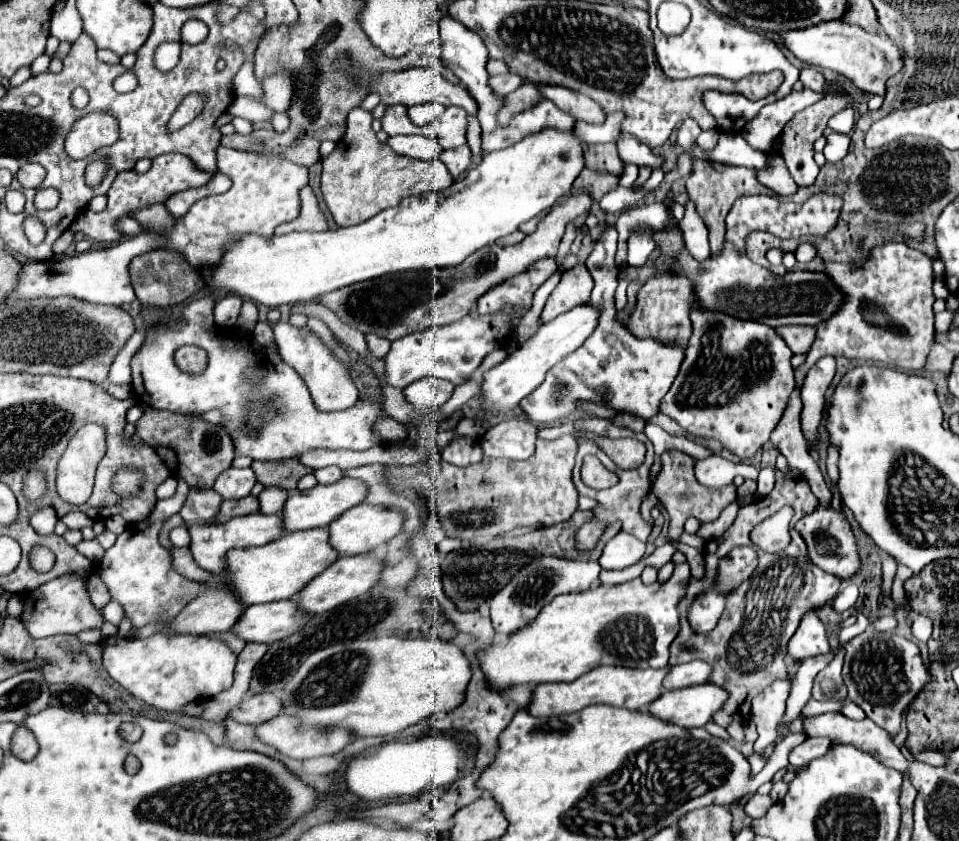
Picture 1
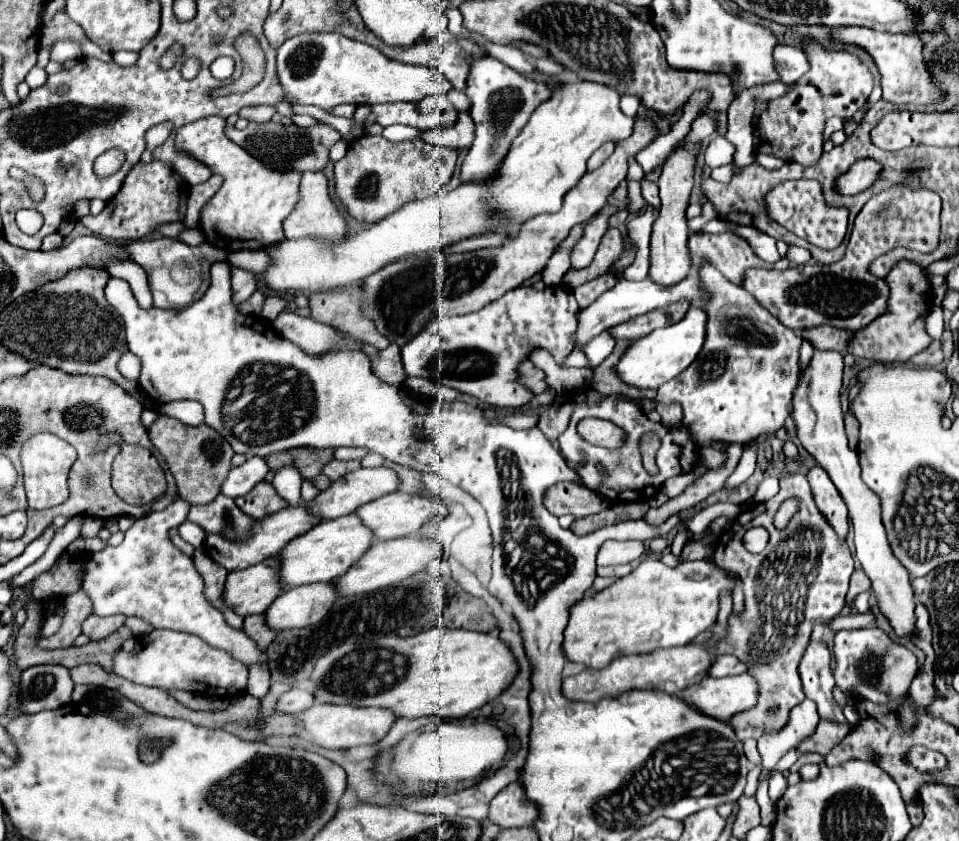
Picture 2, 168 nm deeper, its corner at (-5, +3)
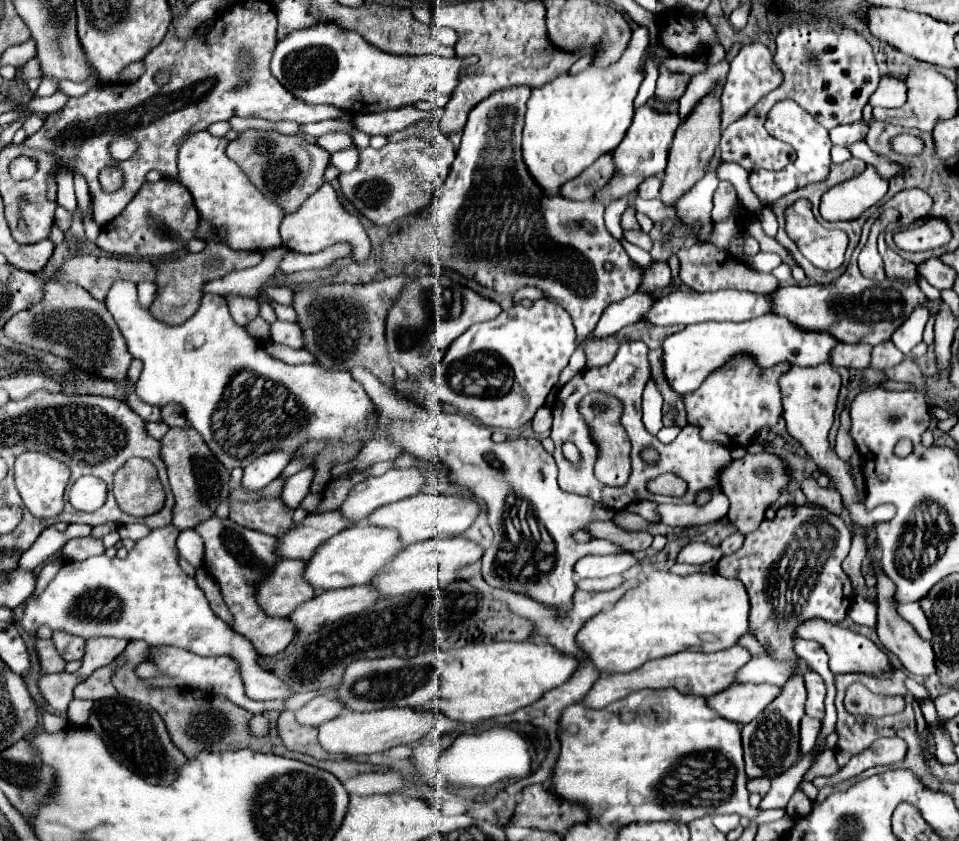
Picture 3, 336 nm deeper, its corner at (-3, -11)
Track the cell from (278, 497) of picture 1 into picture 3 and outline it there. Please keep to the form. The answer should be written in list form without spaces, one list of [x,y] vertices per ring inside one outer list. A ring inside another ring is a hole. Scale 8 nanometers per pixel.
[[[303,468],[301,472],[297,472],[295,476],[287,478],[283,484],[283,492],[281,492],[281,500],[289,506],[289,508],[297,508],[301,504],[301,500],[307,496],[309,492],[309,484],[313,480],[313,468]]]

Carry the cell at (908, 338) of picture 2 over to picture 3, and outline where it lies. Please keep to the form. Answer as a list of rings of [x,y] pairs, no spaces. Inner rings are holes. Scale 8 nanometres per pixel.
[[[885,340],[883,344],[877,344],[873,348],[871,354],[871,368],[875,370],[889,370],[895,368],[897,364],[901,364],[907,356],[895,348],[895,344],[891,340]]]

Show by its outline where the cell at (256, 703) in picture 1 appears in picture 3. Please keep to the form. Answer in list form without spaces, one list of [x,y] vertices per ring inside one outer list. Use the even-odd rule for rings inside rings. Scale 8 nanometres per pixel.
[[[315,696],[311,702],[307,702],[303,708],[295,712],[295,720],[305,726],[319,726],[343,712],[343,704],[339,704],[335,698]]]

